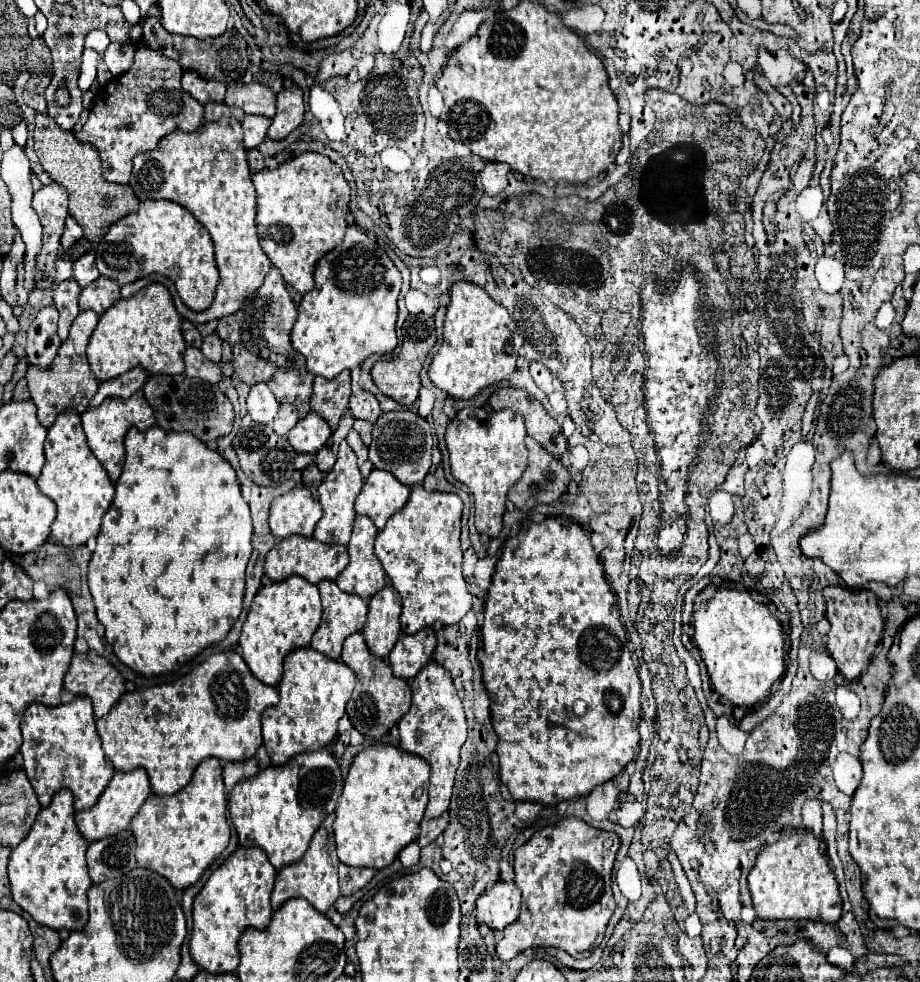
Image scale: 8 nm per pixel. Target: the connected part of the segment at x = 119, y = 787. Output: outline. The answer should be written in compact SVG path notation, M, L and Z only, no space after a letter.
M133 769L133 771L115 771L113 779L109 781L109 785L105 787L105 791L101 793L99 801L83 811L77 811L75 815L75 823L81 831L81 835L87 841L99 841L105 839L109 835L115 835L123 829L129 827L133 815L139 811L139 807L143 805L143 801L151 795L151 787L149 787L149 775L145 769Z

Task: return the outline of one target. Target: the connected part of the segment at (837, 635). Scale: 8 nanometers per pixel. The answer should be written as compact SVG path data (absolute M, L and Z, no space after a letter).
M825 587L823 597L827 603L827 619L831 623L831 631L827 633L825 647L829 655L835 659L839 673L847 681L855 681L869 667L873 651L883 635L883 617L879 611L879 601L873 591L867 589L845 589L845 587Z

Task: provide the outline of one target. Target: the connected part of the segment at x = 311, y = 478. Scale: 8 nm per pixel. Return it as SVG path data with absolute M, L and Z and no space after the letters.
M311 463L309 467L303 469L303 483L311 489L315 499L317 499L317 487L321 485L321 481L323 481L323 473L315 467L315 463Z

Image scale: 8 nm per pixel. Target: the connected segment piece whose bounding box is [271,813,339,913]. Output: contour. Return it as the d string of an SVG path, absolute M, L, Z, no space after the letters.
M333 813L327 815L323 823L319 825L319 829L315 831L307 853L297 863L291 863L283 867L281 871L277 871L277 879L275 879L275 887L271 895L273 909L279 909L291 897L305 897L317 911L325 913L337 901L339 897L339 883L337 883L339 859L337 859L337 845L335 845L333 829L331 829L333 821L335 821L335 815Z

